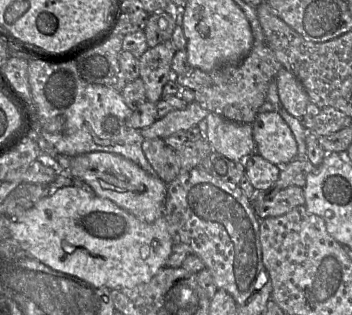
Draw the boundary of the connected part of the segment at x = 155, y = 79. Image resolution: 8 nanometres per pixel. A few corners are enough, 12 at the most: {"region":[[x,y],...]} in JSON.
{"region":[[171,40],[138,58],[148,102],[161,99],[173,78]]}

